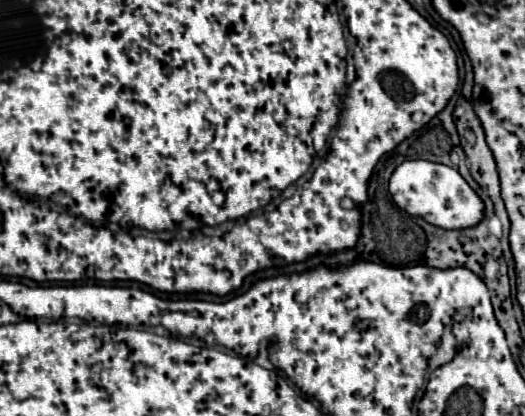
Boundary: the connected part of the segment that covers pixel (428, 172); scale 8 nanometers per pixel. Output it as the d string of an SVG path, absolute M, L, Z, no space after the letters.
M403 162L391 176L391 196L395 204L411 216L421 216L430 224L445 230L460 230L475 226L483 218L483 202L463 180L463 176L445 164L437 162Z

